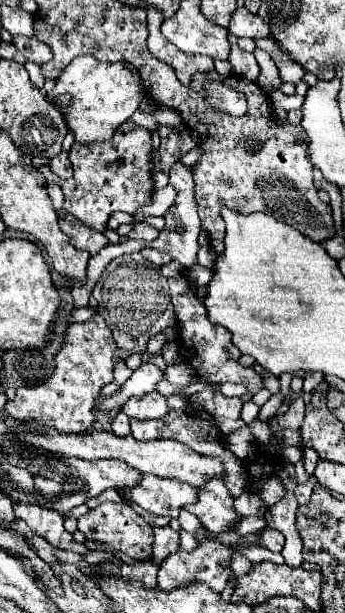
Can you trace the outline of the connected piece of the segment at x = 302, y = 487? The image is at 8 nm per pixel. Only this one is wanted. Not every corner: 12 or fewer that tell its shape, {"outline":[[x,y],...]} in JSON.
{"outline":[[314,475],[304,484],[297,484],[294,494],[299,505],[310,501]]}

